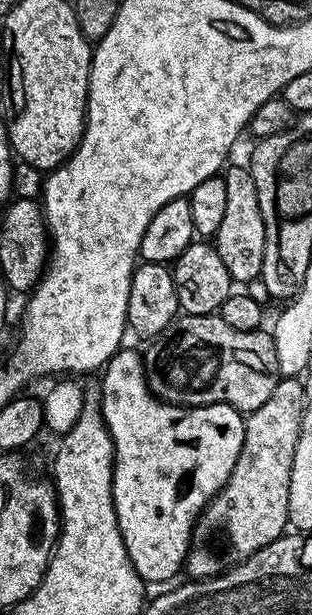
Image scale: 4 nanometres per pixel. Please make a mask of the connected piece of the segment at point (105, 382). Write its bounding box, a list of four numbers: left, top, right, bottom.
[100,349,246,584]

